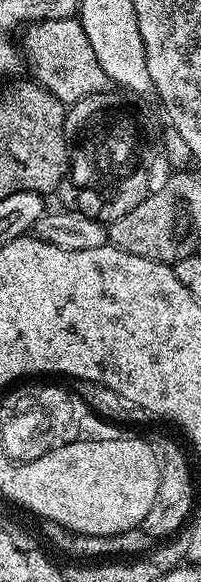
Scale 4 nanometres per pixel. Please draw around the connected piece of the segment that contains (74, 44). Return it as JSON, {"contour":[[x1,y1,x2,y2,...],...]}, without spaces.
{"contour":[[75,16,55,17,49,21,33,21,23,30,22,57,31,76,43,89,50,90,66,107,71,107,86,95,103,93,110,82,102,63,94,55,94,47,86,39,86,31]]}

